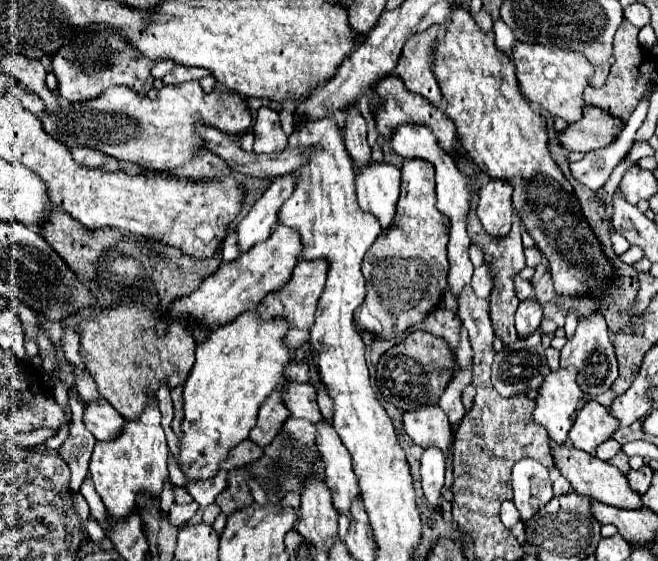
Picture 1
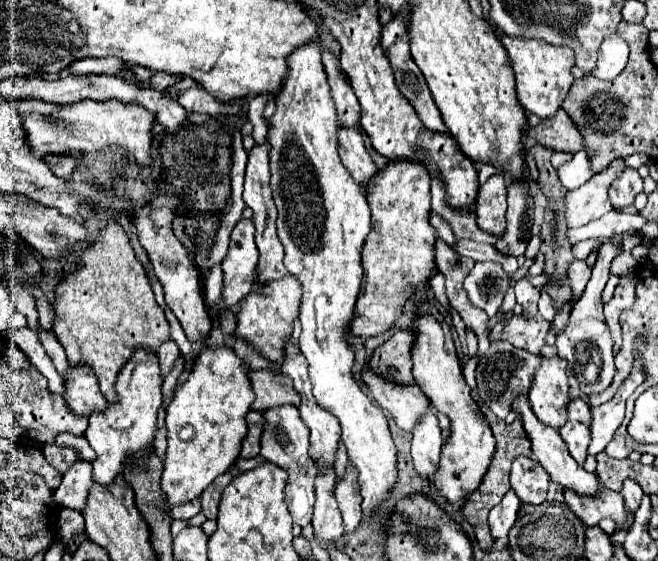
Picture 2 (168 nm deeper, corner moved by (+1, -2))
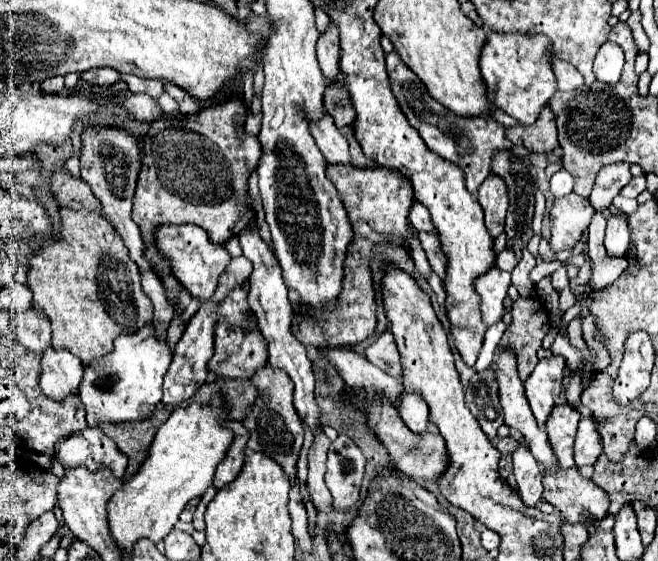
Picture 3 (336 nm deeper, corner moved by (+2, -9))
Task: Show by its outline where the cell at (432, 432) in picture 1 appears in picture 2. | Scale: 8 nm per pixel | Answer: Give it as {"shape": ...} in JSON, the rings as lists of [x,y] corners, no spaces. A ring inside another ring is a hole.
{"shape":[[[367,368],[363,370],[363,380],[367,382],[377,404],[383,410],[391,412],[397,426],[403,428],[405,432],[411,432],[419,416],[431,410],[431,400],[425,398],[419,386],[401,386],[401,384],[387,382],[377,374],[371,374]]]}

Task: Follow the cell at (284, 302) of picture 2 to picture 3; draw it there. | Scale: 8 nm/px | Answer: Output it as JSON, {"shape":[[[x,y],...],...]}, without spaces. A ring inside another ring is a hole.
{"shape":[[[226,321],[216,323],[214,355],[208,361],[212,373],[222,379],[250,379],[266,361],[268,349],[262,333],[246,333],[238,327],[230,327]]]}

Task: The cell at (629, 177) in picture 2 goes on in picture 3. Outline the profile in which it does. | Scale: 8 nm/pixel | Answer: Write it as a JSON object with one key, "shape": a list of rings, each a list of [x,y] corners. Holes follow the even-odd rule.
{"shape":[[[608,165],[608,167],[600,169],[600,173],[596,177],[596,183],[594,183],[594,189],[592,189],[590,197],[588,197],[590,205],[596,211],[602,211],[602,209],[610,207],[612,199],[632,179],[628,167],[630,165]]]}

